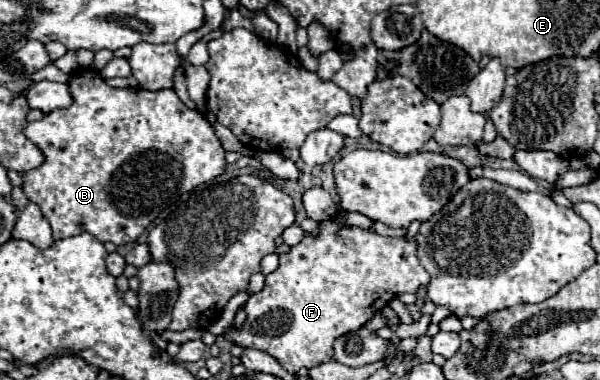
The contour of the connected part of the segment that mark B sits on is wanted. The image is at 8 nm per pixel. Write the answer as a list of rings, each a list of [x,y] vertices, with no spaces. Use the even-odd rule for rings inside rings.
[[[87,68],[73,72],[69,86],[73,94],[73,104],[69,108],[53,110],[43,120],[31,122],[25,128],[29,140],[45,154],[45,162],[39,168],[21,174],[23,192],[49,220],[53,240],[89,232],[97,240],[113,242],[115,246],[135,242],[157,214],[181,194],[225,172],[227,152],[215,136],[213,126],[207,122],[205,114],[185,106],[175,90],[165,88],[149,92],[139,86],[119,90],[107,86],[97,72]]]

